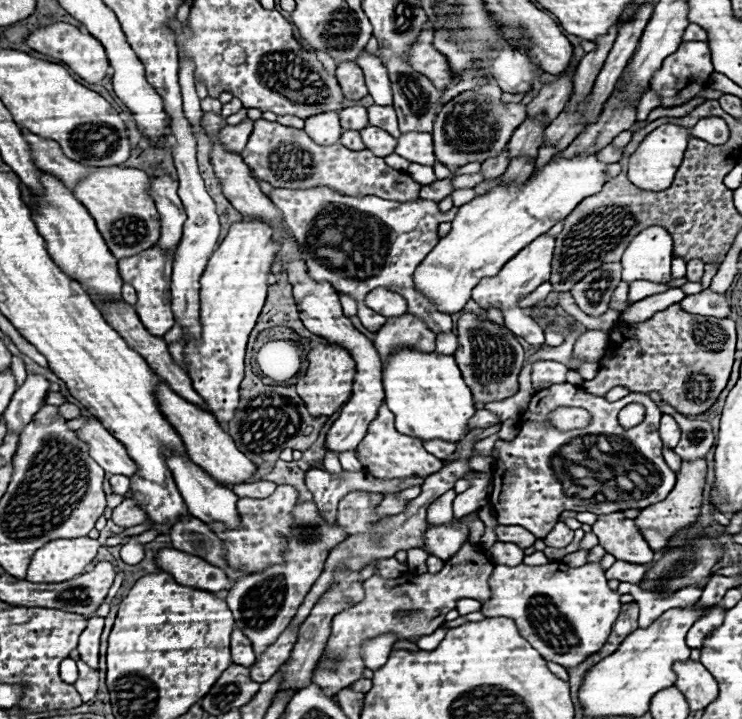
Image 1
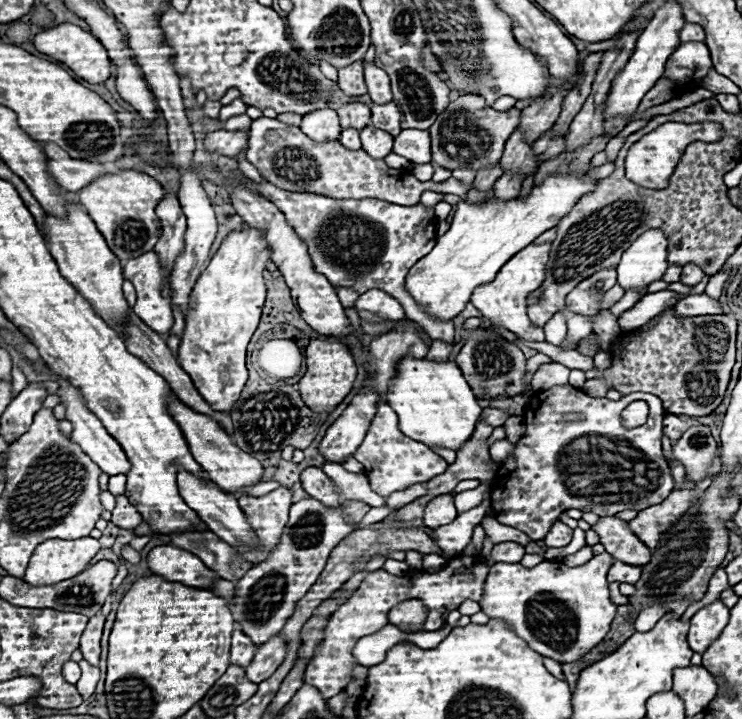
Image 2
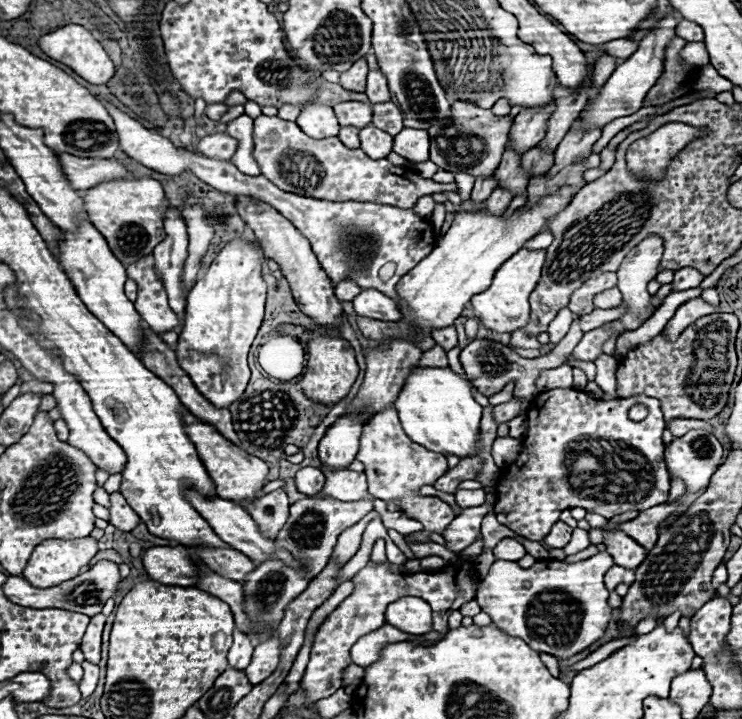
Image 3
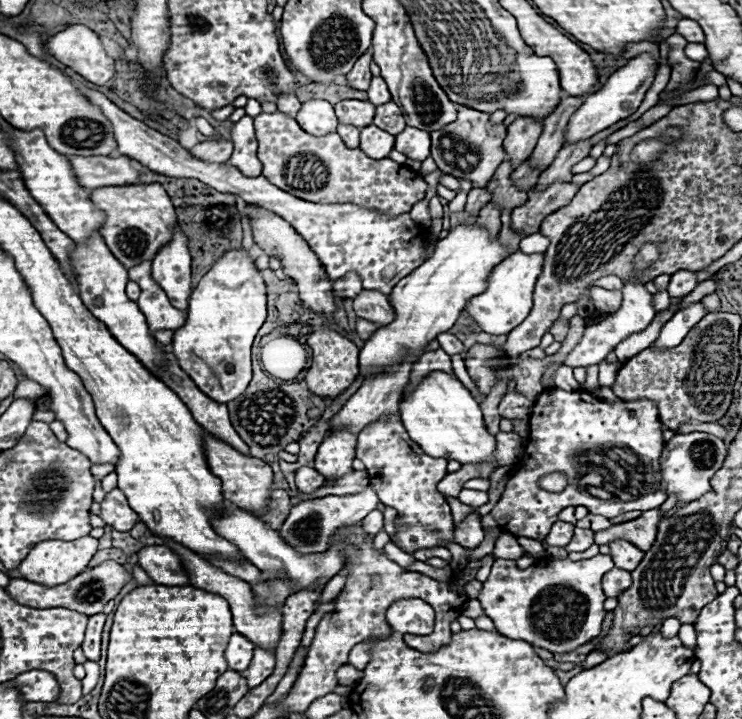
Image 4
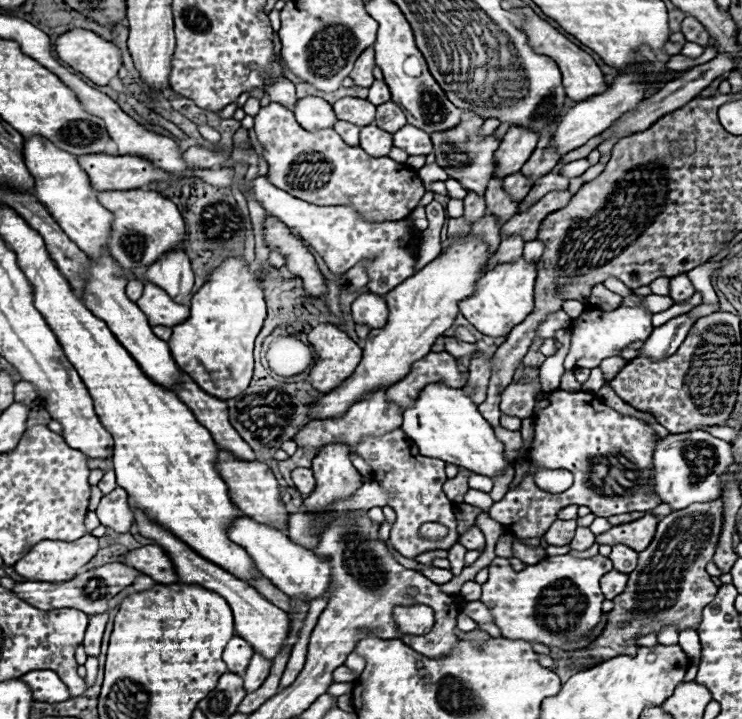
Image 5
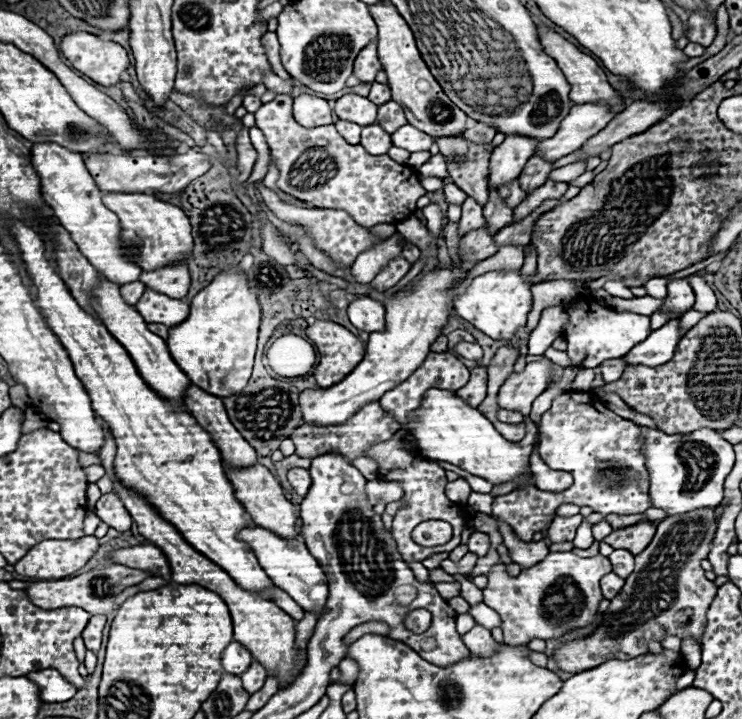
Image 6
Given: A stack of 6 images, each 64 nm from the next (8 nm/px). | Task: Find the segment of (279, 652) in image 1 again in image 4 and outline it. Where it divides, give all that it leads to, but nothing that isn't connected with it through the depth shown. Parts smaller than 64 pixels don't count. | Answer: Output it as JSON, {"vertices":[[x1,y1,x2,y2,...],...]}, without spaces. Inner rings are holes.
{"vertices":[[254,648,254,658,248,666,248,670,244,670,244,678,248,688,256,688,260,682,264,682,264,678,268,678,272,674,272,666,274,666,274,652,268,654,268,650,260,650]]}

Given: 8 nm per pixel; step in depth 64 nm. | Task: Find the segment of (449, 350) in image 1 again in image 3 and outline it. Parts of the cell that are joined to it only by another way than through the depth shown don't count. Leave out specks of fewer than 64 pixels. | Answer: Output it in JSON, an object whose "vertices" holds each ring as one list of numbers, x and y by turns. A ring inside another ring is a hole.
{"vertices":[[436,344,432,350,426,350,426,352,422,354,418,366,420,366,420,368,446,368,446,366,448,366,446,350]]}

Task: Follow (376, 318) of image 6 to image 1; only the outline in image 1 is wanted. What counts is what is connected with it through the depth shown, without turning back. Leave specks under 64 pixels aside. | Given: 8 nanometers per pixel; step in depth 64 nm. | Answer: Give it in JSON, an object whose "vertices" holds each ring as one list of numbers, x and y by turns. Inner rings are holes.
{"vertices":[[374,288,366,294,364,304,372,308,374,312,386,316,386,318,396,318,400,314,406,314,406,302,400,298,400,294,392,294,386,288]]}

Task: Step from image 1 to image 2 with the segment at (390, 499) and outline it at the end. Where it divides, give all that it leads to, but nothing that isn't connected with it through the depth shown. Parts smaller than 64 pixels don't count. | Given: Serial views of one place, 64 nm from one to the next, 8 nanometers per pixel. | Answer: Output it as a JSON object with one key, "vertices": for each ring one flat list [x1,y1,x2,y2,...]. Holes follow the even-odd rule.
{"vertices":[[382,506,382,508,370,508,368,512,366,512,366,516,362,518,362,522,358,524,358,528,356,530,360,530,360,528,366,528,366,526,370,526,370,524,374,524,374,522,380,522,382,518,386,518,390,512,394,512,392,508,388,508,388,506]]}

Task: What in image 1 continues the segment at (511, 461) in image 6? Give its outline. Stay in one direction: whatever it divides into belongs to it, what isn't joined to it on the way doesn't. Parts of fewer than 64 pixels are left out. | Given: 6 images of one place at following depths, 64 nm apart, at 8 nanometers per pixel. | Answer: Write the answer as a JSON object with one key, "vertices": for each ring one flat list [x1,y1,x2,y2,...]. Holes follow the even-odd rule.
{"vertices":[[398,350,384,370,386,404,396,416,396,430,420,440,460,442,468,432,468,420,476,406,452,356]]}

